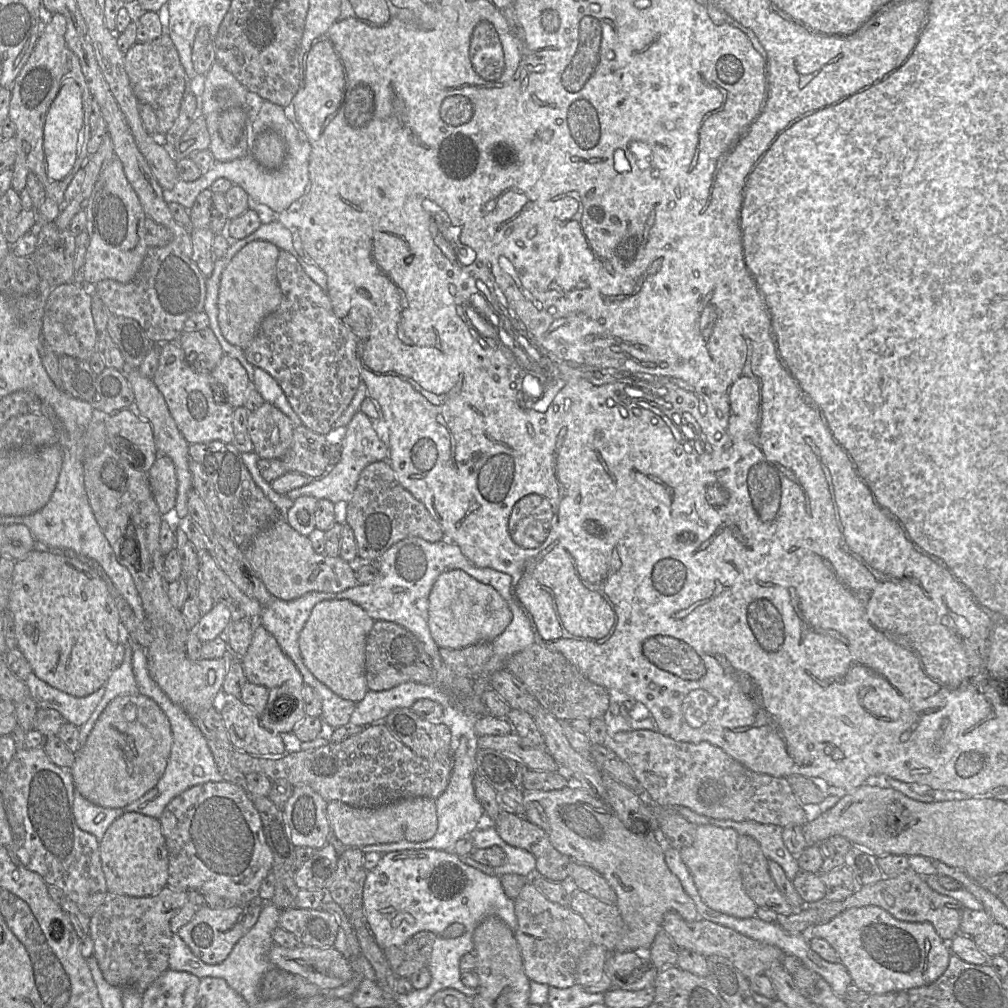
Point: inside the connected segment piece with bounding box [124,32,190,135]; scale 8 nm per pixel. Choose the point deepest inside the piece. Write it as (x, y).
(157, 78)

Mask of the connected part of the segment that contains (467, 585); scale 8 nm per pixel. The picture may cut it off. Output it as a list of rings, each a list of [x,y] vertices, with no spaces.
[[[460,569],[440,574],[429,595],[428,626],[440,648],[461,649],[501,635],[512,620],[511,609],[499,592]]]

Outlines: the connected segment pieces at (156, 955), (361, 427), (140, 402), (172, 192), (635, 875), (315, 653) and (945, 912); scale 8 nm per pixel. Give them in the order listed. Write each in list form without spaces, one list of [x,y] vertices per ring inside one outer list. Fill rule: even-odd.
[[[167,885],[158,894],[146,897],[107,892],[103,903],[90,916],[88,935],[94,944],[93,957],[97,960],[106,982],[121,989],[130,988],[143,994],[163,972],[169,969],[171,941],[173,938],[170,922],[186,904],[192,904],[197,908],[208,906],[205,896],[200,892],[194,890],[175,891]]]
[[[359,410],[347,425],[346,434],[342,442],[341,458],[331,472],[320,479],[313,480],[302,487],[291,490],[287,494],[278,494],[273,490],[271,484],[261,476],[257,467],[259,457],[255,452],[241,453],[241,457],[256,485],[275,504],[281,517],[286,519],[286,514],[293,505],[293,501],[300,496],[312,496],[318,500],[327,499],[332,503],[339,501],[348,502],[353,496],[362,470],[370,463],[388,459],[388,445],[379,438],[372,427],[371,419]]]
[[[130,369],[127,371],[125,373],[125,378],[133,390],[134,403],[137,405],[140,416],[143,419],[149,421],[152,426],[156,448],[161,454],[170,457],[174,463],[177,477],[177,497],[172,518],[176,521],[189,518],[187,500],[188,494],[193,488],[192,475],[189,469],[190,458],[188,454],[188,448],[190,444],[188,444],[178,429],[174,419],[169,412],[168,406],[162,393],[159,391],[152,379],[142,376],[138,369]]]
[[[264,101],[258,115],[252,122],[255,135],[265,130],[277,132],[286,144],[286,155],[282,165],[278,169],[270,170],[257,162],[252,154],[228,162],[216,161],[207,173],[201,175],[193,182],[186,182],[181,179],[177,181],[173,189],[163,190],[163,198],[167,203],[176,202],[190,210],[195,203],[197,196],[205,189],[209,189],[212,183],[219,178],[229,179],[233,185],[242,187],[249,198],[257,203],[270,207],[275,212],[286,210],[294,201],[306,194],[306,187],[309,183],[309,163],[311,146],[305,139],[299,125],[292,119],[289,108]]]
[[[568,786],[560,790],[528,791],[523,790],[524,817],[542,828],[554,848],[573,861],[586,864],[602,875],[617,895],[617,907],[624,921],[624,935],[614,952],[648,952],[657,933],[662,929],[666,912],[675,910],[681,917],[693,922],[699,919],[696,905],[685,892],[680,880],[665,862],[664,843],[654,832],[635,833],[628,829],[611,807],[601,798],[579,788]]]
[[[347,599],[317,603],[299,635],[303,663],[321,683],[345,700],[360,702],[368,691],[365,677],[365,645],[375,620]]]
[[[908,868],[895,877],[883,877],[881,880],[858,886],[851,895],[839,901],[825,902],[823,899],[806,906],[816,907],[820,911],[823,923],[852,907],[875,905],[883,908],[894,918],[906,922],[930,922],[937,934],[946,942],[959,932],[964,907],[954,898],[942,895],[926,883],[922,876]]]

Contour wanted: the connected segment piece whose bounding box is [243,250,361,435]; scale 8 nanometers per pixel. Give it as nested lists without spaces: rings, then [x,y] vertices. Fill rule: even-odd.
[[[280,250],[276,277],[281,302],[275,311],[262,320],[255,338],[243,353],[251,365],[263,369],[276,380],[304,426],[326,435],[352,401],[361,381],[357,358],[358,337],[336,316],[327,292],[305,273],[297,258],[286,250]]]

